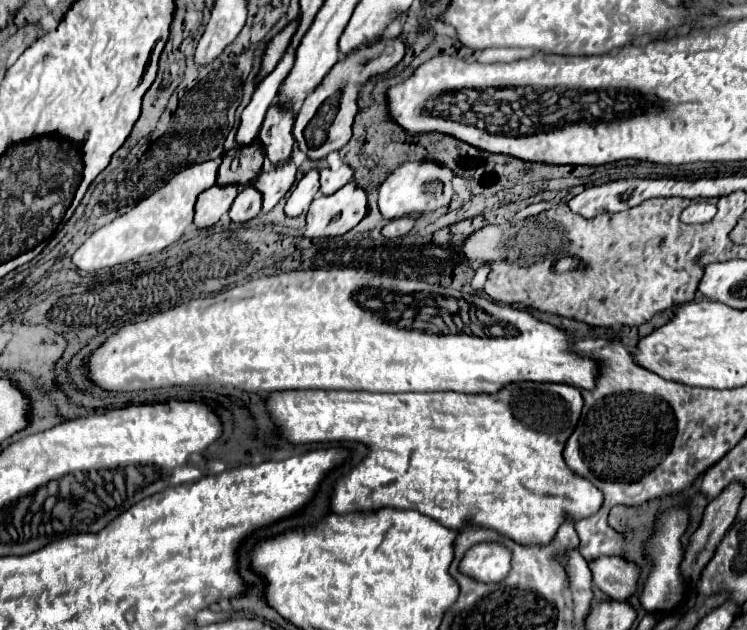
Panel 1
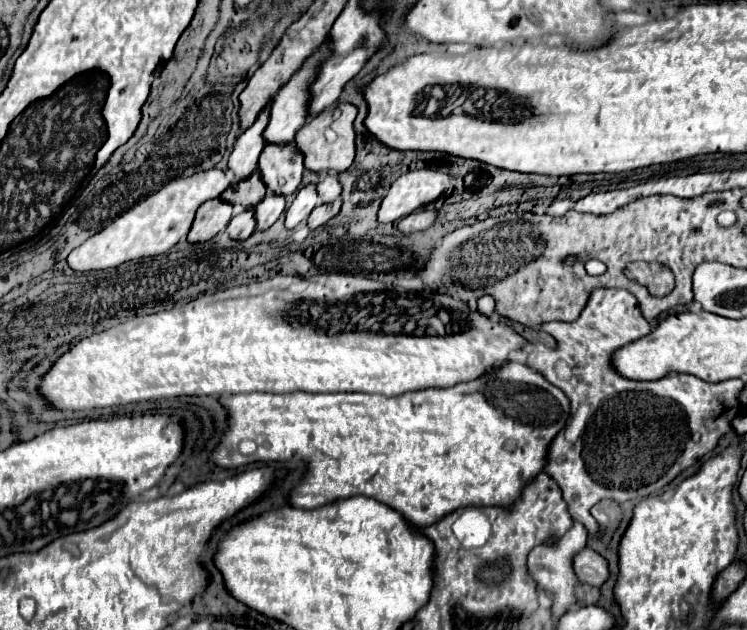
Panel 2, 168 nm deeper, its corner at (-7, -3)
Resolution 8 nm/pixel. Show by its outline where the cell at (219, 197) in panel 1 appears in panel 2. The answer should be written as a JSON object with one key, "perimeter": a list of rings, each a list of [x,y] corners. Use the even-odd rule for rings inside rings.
{"perimeter":[[[223,199],[205,201],[197,209],[197,217],[189,231],[189,241],[199,243],[199,241],[213,239],[219,231],[227,227],[227,223],[231,221],[231,213],[233,213],[233,205],[223,203]]]}

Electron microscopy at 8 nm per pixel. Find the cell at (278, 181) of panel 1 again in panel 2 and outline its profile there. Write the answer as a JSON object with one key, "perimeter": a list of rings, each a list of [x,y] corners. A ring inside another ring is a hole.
{"perimeter":[[[267,195],[261,199],[259,205],[255,205],[255,217],[257,217],[257,229],[269,229],[279,215],[285,209],[285,197],[283,195]]]}

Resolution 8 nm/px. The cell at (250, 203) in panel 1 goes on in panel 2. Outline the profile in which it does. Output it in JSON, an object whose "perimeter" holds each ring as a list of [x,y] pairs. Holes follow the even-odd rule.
{"perimeter":[[[247,207],[235,215],[227,227],[231,239],[247,239],[255,231],[255,209]]]}

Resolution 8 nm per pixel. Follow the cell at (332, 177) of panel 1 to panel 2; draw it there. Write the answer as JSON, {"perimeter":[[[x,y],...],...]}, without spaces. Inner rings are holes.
{"perimeter":[[[327,175],[323,181],[317,183],[317,193],[323,203],[335,201],[341,195],[341,191],[343,191],[343,187],[341,187],[337,175]]]}

